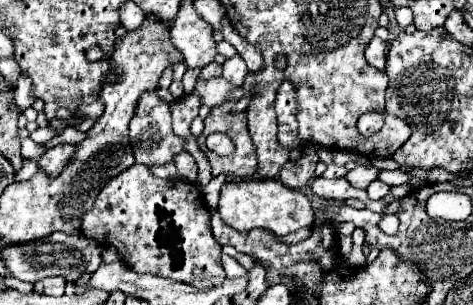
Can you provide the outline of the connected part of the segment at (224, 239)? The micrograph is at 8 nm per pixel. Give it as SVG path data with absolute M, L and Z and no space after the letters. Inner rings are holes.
M214 212L212 216L212 234L222 246L234 246L238 252L250 254L252 258L262 260L270 266L270 232L268 230L248 230L234 232L220 222L220 216Z

